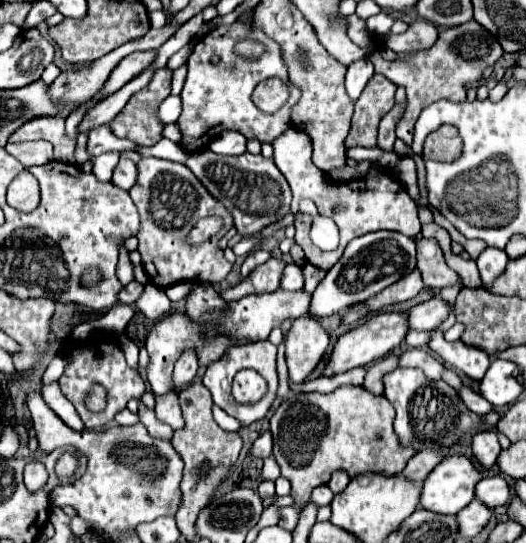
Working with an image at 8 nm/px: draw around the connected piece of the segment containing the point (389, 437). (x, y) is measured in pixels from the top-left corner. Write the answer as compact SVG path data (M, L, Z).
M340 386L340 388L336 388L336 390L330 392L330 394L318 394L318 392L312 392L312 394L294 394L294 396L290 396L288 400L284 400L284 402L278 406L278 410L274 412L274 416L270 418L270 428L272 428L272 436L274 436L274 458L276 458L276 462L278 462L280 470L282 470L282 476L288 478L290 484L292 484L292 492L290 492L290 494L292 494L292 498L296 500L296 506L302 508L302 506L306 504L306 500L310 498L310 492L312 492L316 486L320 486L320 484L328 484L332 472L336 472L336 470L346 470L350 478L354 478L354 476L358 476L358 474L362 474L362 472L378 472L378 474L386 474L386 476L400 474L400 472L406 468L406 462L416 454L416 450L414 450L412 446L402 446L402 444L400 444L400 438L398 438L398 434L396 434L394 428L392 428L392 422L394 422L394 406L392 406L384 396L374 396L374 394L370 394L370 392L368 392L366 388L362 388L362 386Z

